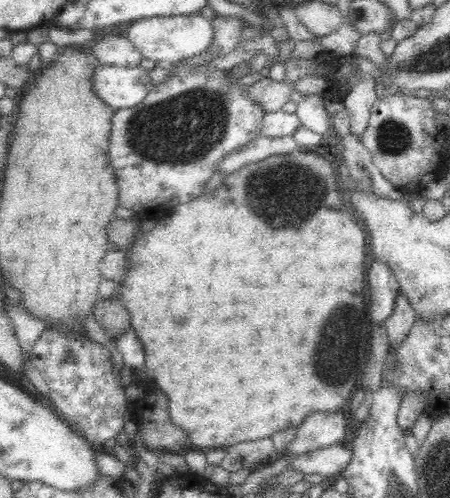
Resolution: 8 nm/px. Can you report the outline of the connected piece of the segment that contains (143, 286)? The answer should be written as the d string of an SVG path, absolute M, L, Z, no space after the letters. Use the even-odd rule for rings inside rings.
M300 149L294 154L272 155L264 160L245 164L232 174L224 176L217 188L194 200L173 206L150 231L139 231L133 243L125 250L129 265L117 298L131 317L131 329L142 342L146 358L146 381L158 386L166 394L171 421L182 427L196 448L202 451L210 448L227 449L240 442L272 438L276 432L282 432L285 428L297 428L311 412L341 412L340 408L350 402L359 386L356 381L359 373L344 370L358 370L360 364L366 362L368 339L371 338L372 324L364 324L369 319L367 304L364 302L367 231L356 211L344 200L337 177L337 171L332 169L330 161L308 149Z

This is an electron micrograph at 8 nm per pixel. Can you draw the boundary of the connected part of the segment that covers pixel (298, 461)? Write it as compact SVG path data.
M345 443L336 444L303 455L294 455L287 466L290 469L300 469L304 474L318 473L332 481L334 477L341 475L345 466L351 461L353 450L345 445Z

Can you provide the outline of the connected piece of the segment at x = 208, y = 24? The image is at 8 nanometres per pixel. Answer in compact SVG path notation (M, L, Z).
M208 13L172 14L140 18L132 22L124 35L138 49L142 58L153 60L158 65L170 66L208 50L214 40L214 27Z

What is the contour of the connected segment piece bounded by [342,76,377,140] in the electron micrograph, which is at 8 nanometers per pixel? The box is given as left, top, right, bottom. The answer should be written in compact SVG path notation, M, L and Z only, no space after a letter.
M369 76L365 79L358 79L342 99L350 118L350 133L361 140L362 133L368 124L370 110L377 100L374 78Z

